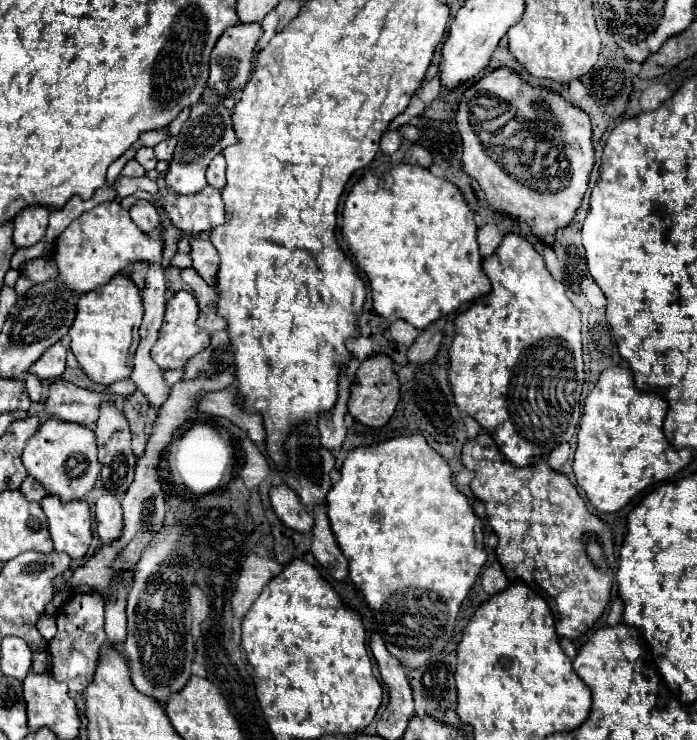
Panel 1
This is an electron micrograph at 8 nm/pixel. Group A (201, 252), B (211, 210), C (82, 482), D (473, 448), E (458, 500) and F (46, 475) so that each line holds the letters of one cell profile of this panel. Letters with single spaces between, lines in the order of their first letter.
A
B
C F
D
E

